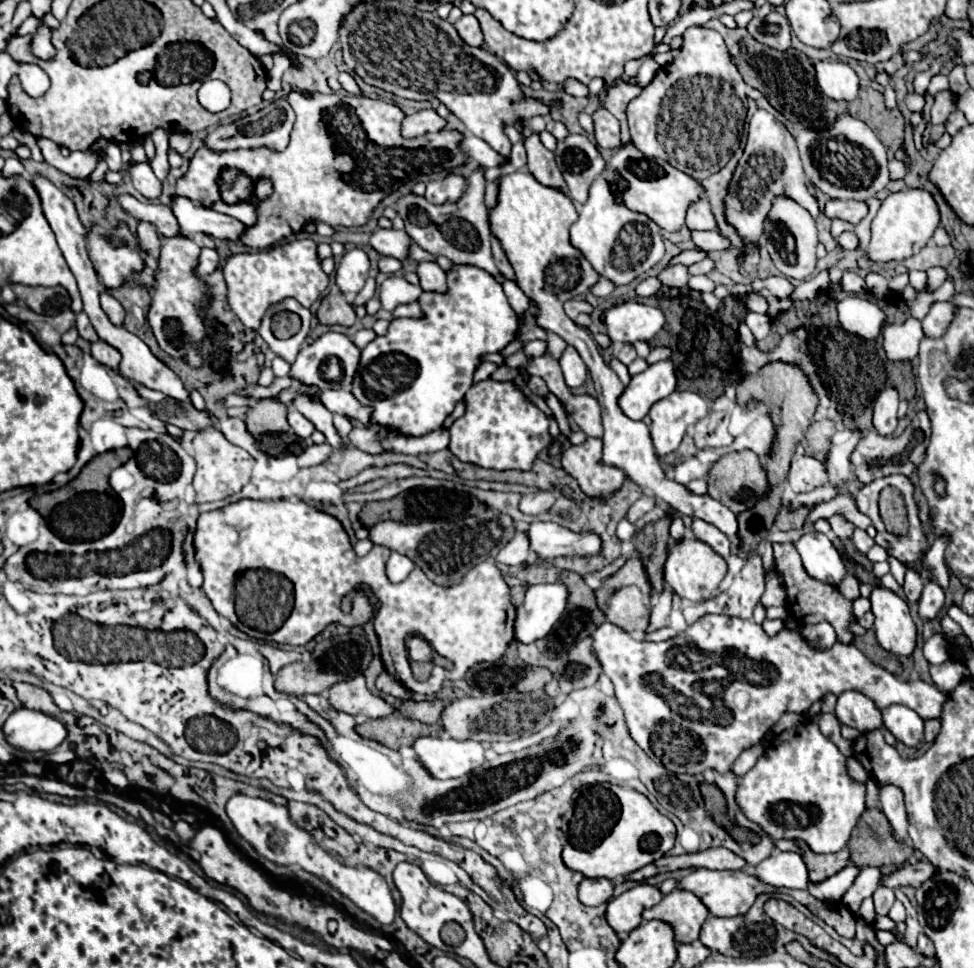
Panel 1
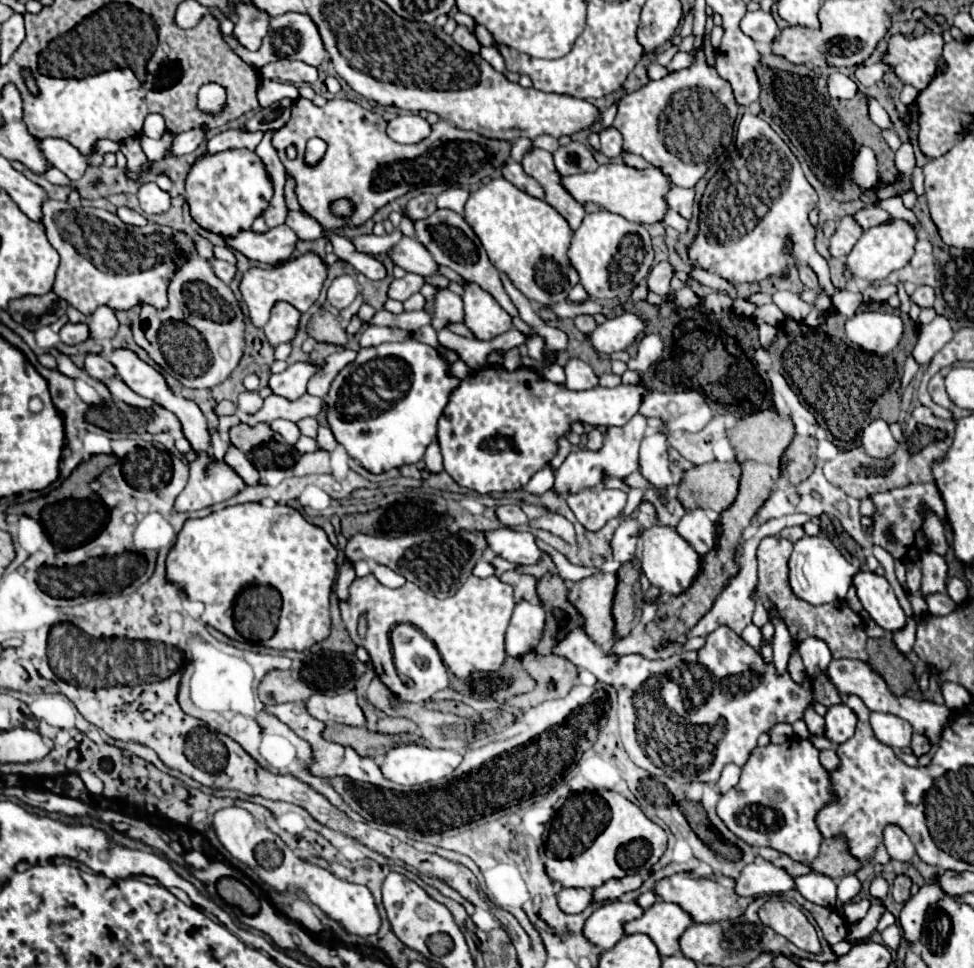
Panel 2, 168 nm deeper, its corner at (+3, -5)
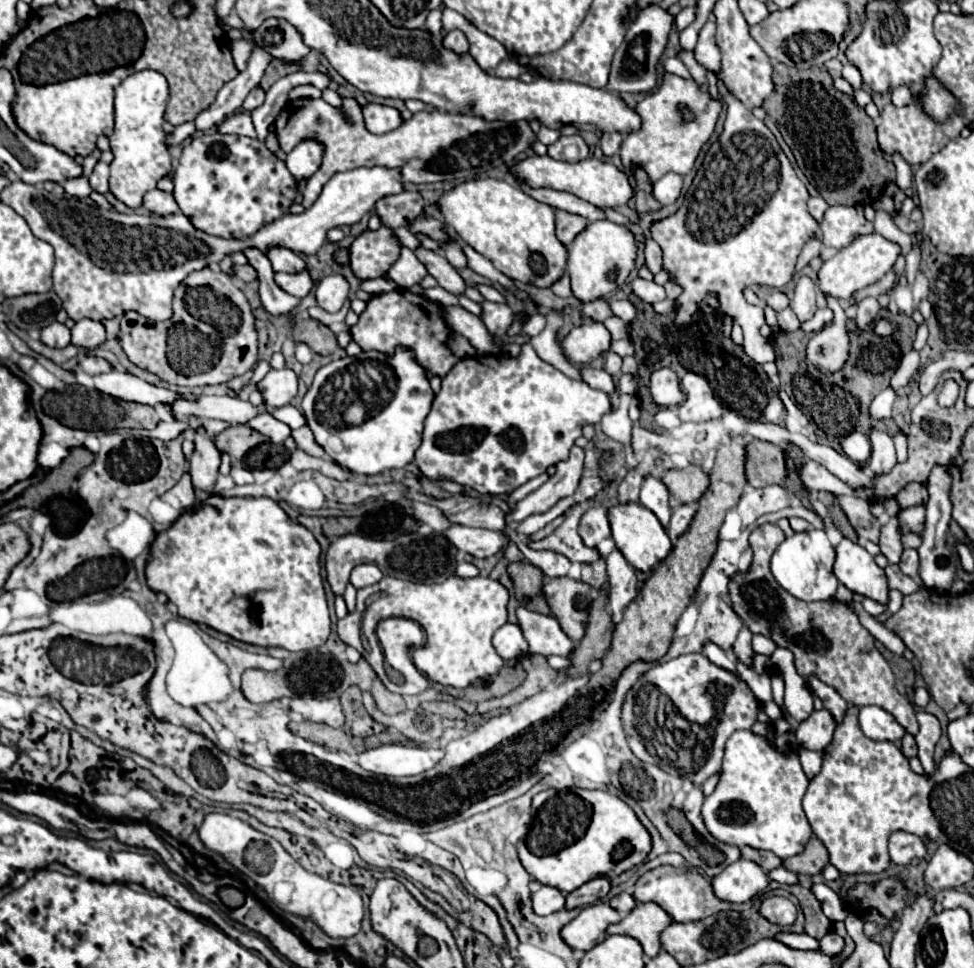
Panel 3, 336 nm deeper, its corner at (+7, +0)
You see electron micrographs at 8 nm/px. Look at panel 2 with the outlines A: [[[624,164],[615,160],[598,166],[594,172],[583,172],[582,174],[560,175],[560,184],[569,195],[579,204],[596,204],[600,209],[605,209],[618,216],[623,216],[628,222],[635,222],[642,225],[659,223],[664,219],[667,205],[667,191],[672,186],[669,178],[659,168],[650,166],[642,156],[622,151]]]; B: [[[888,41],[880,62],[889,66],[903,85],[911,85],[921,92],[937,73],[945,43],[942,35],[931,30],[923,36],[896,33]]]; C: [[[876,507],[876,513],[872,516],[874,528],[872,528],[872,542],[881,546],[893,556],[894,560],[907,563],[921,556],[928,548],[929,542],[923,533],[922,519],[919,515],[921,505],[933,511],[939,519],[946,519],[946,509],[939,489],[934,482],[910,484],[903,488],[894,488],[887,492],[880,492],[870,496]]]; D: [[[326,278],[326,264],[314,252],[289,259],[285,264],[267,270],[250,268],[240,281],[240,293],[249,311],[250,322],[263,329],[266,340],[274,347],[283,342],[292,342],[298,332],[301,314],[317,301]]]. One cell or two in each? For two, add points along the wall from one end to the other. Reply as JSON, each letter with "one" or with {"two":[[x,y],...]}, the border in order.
{"A":{"two":[[624,163],[636,169],[650,167]]},"B":"one","C":"one","D":{"two":[[302,312],[288,301],[279,300],[271,308],[268,319],[261,327]]}}

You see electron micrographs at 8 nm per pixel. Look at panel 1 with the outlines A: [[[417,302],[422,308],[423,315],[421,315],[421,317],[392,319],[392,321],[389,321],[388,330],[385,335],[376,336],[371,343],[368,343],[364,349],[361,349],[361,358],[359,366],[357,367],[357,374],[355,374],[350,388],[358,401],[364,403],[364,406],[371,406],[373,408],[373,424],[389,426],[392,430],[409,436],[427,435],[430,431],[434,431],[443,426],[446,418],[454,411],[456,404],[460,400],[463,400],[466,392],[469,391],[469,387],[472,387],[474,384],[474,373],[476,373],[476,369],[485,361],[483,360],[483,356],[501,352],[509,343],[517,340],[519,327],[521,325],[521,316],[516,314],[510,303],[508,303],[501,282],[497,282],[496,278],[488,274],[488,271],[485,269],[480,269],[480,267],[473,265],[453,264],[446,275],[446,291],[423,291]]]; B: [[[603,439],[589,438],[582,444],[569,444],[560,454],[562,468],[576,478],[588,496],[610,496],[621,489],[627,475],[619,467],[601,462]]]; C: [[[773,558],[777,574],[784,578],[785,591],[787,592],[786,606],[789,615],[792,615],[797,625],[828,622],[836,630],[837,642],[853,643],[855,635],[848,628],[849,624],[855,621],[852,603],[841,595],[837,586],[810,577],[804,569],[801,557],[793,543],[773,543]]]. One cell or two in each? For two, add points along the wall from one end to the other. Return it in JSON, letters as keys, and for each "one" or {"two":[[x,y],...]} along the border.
{"A":"one","B":"one","C":"one"}

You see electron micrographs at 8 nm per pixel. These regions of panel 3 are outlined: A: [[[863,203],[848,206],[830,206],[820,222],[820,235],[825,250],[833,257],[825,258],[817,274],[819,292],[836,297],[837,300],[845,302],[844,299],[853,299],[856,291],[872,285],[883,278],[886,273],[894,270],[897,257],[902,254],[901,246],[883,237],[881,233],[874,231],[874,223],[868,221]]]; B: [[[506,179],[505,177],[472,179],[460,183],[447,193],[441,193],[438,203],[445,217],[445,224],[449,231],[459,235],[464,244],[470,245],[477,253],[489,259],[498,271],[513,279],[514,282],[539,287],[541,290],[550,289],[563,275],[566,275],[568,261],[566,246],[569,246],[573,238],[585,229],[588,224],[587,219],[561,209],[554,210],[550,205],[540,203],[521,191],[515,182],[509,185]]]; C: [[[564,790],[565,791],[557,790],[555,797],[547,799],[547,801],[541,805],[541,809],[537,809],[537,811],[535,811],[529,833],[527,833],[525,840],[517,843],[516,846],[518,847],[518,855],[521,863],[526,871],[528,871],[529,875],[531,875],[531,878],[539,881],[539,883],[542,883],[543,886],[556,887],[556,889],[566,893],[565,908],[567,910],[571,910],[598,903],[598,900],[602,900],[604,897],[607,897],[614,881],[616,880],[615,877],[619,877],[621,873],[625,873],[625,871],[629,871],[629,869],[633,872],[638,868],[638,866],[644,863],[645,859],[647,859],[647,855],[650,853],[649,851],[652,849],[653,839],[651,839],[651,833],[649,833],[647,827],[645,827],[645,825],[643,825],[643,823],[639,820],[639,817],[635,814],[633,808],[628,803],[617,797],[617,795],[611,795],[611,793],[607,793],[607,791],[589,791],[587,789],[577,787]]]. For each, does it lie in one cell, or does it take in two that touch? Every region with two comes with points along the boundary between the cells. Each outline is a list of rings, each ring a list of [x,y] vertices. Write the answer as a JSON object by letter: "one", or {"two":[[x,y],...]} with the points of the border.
{"A":{"two":[[873,230],[866,234],[858,235],[849,244],[832,251]]},"B":{"two":[[555,210],[553,213],[555,235],[565,246]]},"C":{"two":[[613,881],[603,875],[596,876],[566,894]]}}

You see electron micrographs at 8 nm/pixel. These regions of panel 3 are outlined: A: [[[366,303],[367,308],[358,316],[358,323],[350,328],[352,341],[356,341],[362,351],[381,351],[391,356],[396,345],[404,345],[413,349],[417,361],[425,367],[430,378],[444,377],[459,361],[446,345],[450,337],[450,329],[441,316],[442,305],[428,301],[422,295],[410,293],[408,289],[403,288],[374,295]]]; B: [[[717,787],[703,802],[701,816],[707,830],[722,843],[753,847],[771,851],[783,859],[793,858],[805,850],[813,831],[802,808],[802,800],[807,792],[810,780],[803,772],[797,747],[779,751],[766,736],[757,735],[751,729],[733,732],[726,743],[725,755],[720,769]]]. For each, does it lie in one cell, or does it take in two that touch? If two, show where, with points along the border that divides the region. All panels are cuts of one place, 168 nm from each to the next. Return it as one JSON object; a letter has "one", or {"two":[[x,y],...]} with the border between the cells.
{"A":"one","B":"one"}

